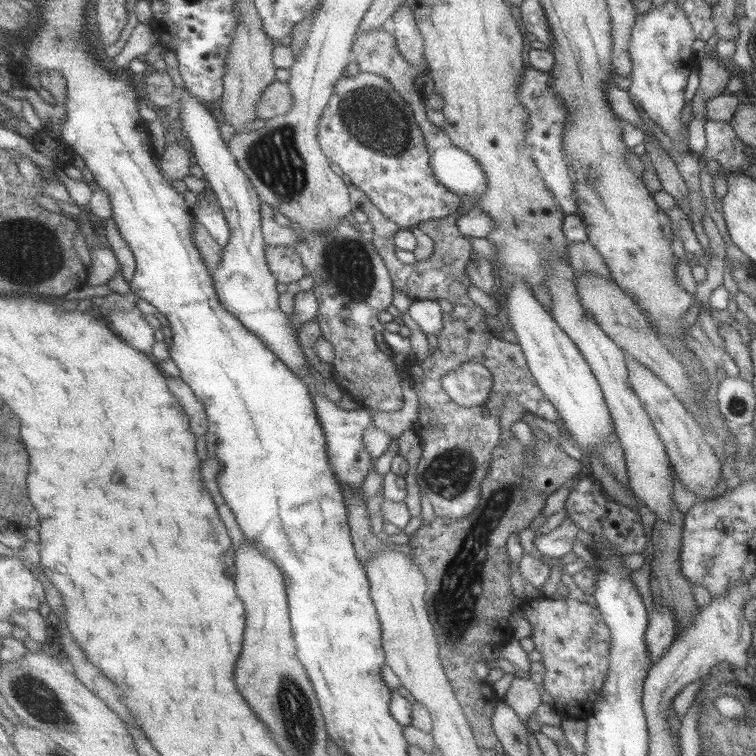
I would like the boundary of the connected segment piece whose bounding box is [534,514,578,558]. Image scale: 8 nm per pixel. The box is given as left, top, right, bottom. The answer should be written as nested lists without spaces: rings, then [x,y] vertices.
[[[567,514],[566,519],[556,529],[535,537],[534,546],[544,556],[561,558],[573,550],[577,530],[575,521]]]

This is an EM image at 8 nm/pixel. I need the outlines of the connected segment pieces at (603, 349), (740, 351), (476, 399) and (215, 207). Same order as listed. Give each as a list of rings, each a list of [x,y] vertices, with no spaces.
[[[552,258],[550,262],[550,284],[554,296],[553,316],[555,321],[575,342],[581,350],[586,364],[593,370],[597,378],[599,388],[602,390],[603,400],[606,401],[614,424],[614,434],[623,449],[625,469],[628,480],[628,488],[645,506],[661,520],[670,519],[670,510],[673,504],[673,478],[672,466],[665,452],[665,448],[653,428],[648,414],[635,396],[629,382],[629,370],[626,368],[626,355],[607,337],[603,329],[593,321],[593,318],[585,318],[578,292],[575,288],[574,266],[568,258]]]
[[[717,323],[717,334],[723,339],[725,353],[731,357],[739,369],[739,377],[751,383],[751,380],[753,380],[751,358],[743,342],[741,342],[737,330],[733,328],[733,324]]]
[[[475,362],[449,372],[442,380],[451,399],[467,408],[482,406],[490,398],[494,386],[492,373]]]
[[[198,196],[198,203],[193,207],[194,218],[198,220],[213,238],[225,248],[231,238],[231,225],[228,223],[224,210],[219,204],[204,197]]]

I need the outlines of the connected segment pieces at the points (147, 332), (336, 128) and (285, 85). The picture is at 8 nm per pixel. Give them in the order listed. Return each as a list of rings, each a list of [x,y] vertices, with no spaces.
[[[137,309],[114,310],[110,312],[112,329],[126,341],[130,346],[137,348],[140,352],[151,355],[155,340],[155,330],[149,326],[149,322],[143,318]]]
[[[360,71],[355,76],[347,74],[339,79],[335,94],[319,122],[318,137],[323,152],[334,166],[350,177],[351,183],[363,190],[376,207],[401,229],[412,229],[425,221],[456,215],[463,204],[462,197],[437,178],[426,136],[413,108],[393,84],[380,74]]]
[[[275,81],[264,92],[262,102],[259,103],[257,118],[264,121],[291,113],[295,102],[294,92],[288,82]]]

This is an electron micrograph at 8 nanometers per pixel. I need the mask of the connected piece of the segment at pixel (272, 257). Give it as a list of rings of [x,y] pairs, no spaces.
[[[269,245],[266,247],[266,255],[279,283],[287,285],[297,282],[308,272],[302,256],[293,245]]]

